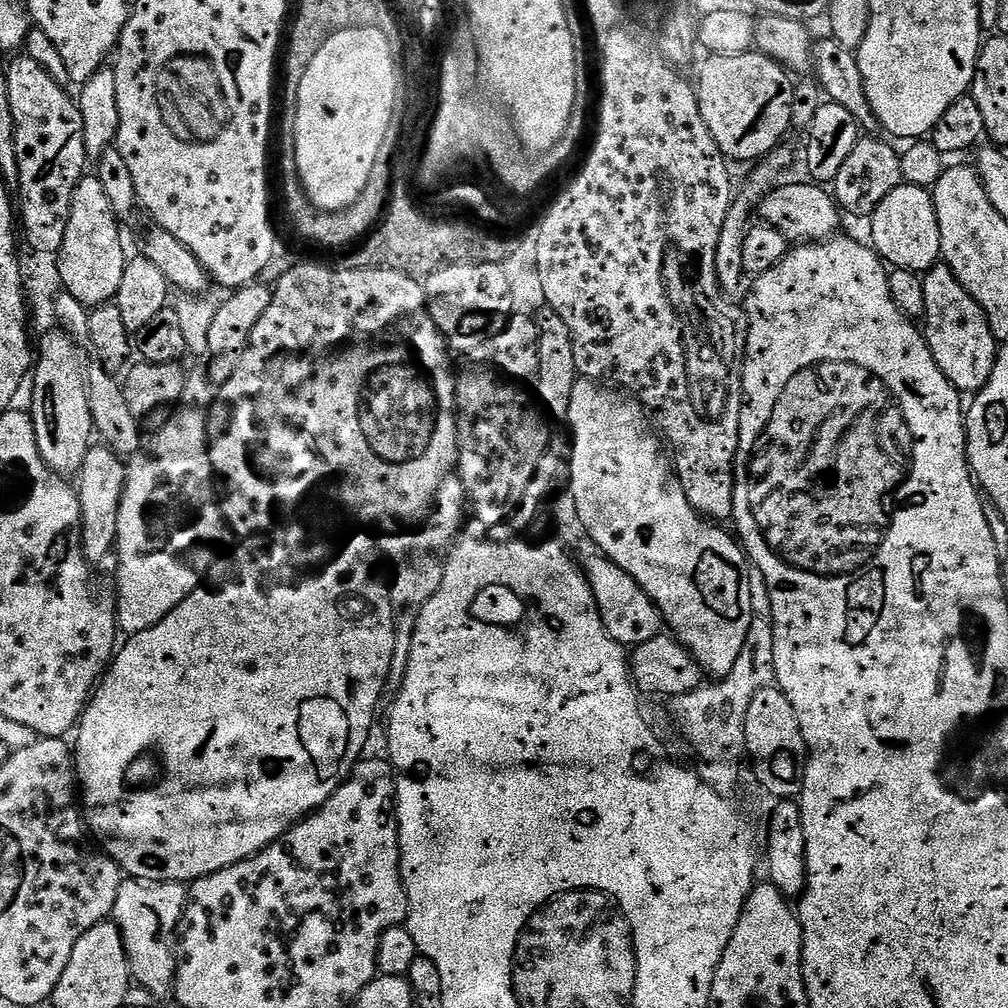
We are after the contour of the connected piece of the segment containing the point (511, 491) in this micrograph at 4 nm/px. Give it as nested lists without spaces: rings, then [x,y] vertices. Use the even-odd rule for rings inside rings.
[[[513,315],[503,328],[491,333],[477,348],[467,349],[464,365],[459,365],[456,378],[456,470],[464,487],[470,512],[485,529],[504,523],[526,494],[530,478],[538,466],[538,458],[548,445],[550,429],[544,425],[545,413],[538,403],[538,326],[531,315]]]

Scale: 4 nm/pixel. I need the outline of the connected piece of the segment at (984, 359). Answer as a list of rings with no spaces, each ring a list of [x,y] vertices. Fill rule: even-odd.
[[[942,262],[933,265],[923,275],[925,340],[934,362],[961,394],[975,394],[984,387],[996,361],[998,341],[989,328],[985,310],[961,286],[955,274]]]

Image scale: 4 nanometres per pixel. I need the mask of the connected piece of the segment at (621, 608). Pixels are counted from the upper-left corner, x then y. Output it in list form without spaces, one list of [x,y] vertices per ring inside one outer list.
[[[603,554],[595,555],[589,558],[588,564],[583,565],[583,570],[594,594],[602,626],[608,631],[610,638],[623,644],[625,649],[631,650],[636,645],[650,642],[650,638],[661,635],[665,622],[656,604],[646,594],[646,590],[642,590],[642,586],[638,586],[638,582],[634,582],[634,578],[630,578],[630,574],[622,570],[622,566],[618,566]]]

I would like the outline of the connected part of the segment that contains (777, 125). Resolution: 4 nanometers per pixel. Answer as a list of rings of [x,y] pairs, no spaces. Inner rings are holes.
[[[757,50],[739,52],[733,56],[707,57],[709,60],[700,68],[700,81],[696,80],[694,87],[696,97],[702,110],[702,118],[714,138],[714,142],[720,147],[720,152],[729,161],[752,160],[759,161],[770,152],[775,152],[781,147],[784,135],[792,123],[792,90],[794,80],[780,64],[771,57]]]

